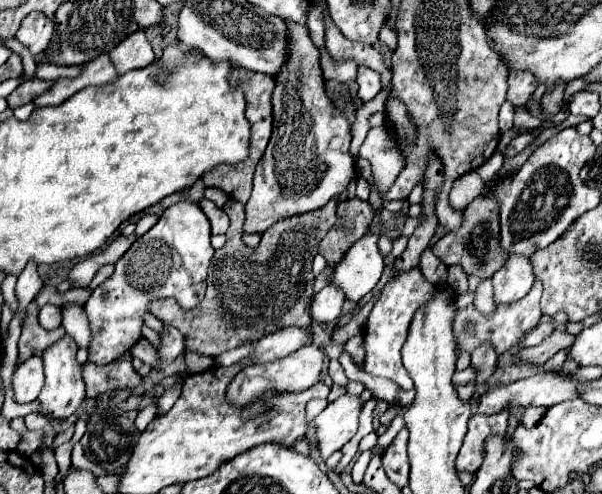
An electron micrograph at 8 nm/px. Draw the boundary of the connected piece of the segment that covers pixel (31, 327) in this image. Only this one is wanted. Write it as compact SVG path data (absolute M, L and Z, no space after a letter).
M31 303L27 307L27 317L25 323L21 327L21 337L19 337L19 363L23 363L25 359L29 359L35 351L43 351L49 347L49 343L57 341L61 335L65 335L65 329L53 329L53 331L45 331L39 323L37 323L37 313L39 307L35 303Z

